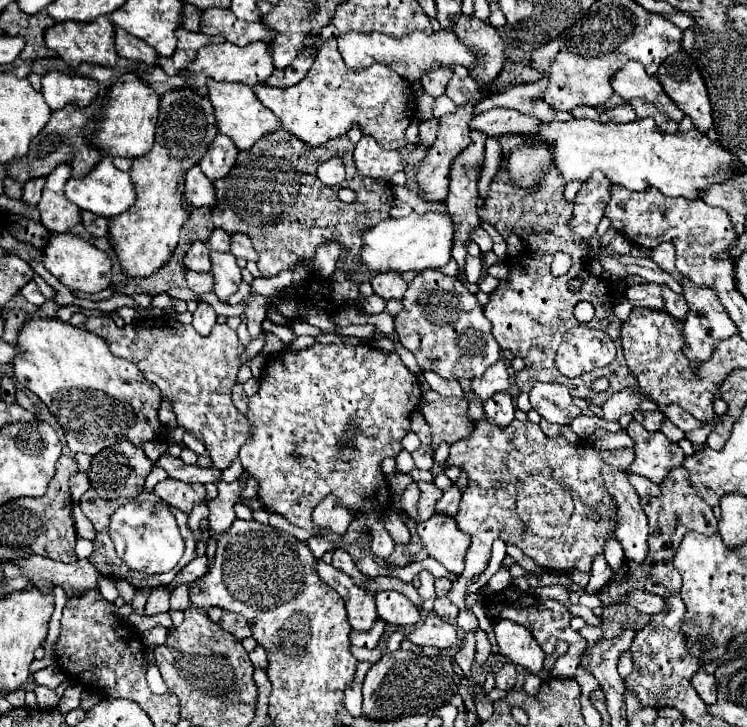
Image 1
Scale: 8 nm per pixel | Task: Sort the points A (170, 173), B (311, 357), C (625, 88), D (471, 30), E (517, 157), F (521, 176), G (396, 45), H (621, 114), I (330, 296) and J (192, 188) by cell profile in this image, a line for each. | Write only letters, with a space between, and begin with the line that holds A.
A
B
C
D
E F
G
H
I
J

